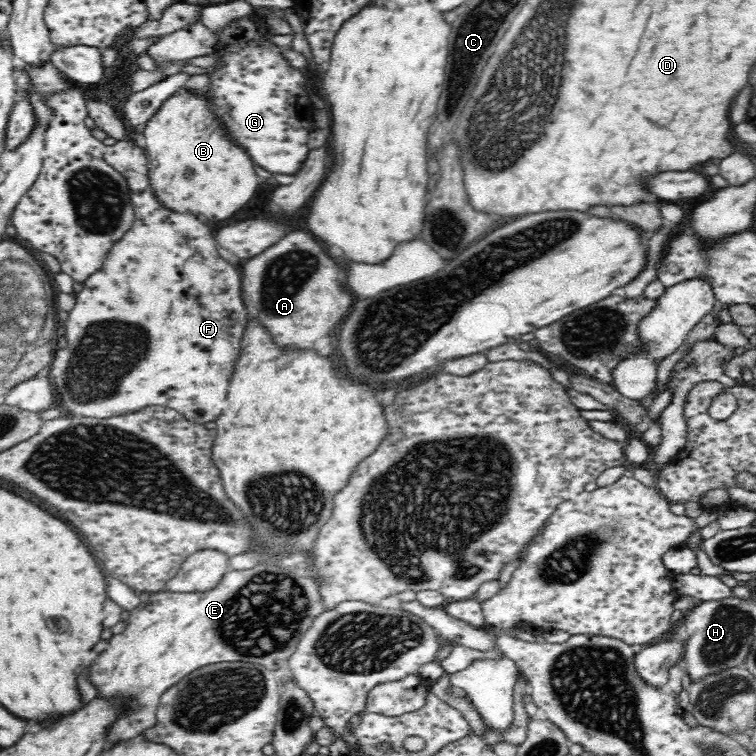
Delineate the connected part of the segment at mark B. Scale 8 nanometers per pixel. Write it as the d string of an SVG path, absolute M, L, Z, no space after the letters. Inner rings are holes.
M185 88L176 91L150 117L141 134L146 139L147 149L154 162L153 171L150 172L154 194L166 207L198 215L206 223L230 218L232 212L238 212L248 198L254 196L258 182L262 182L248 152L236 140L232 140L226 123L214 113L214 99L210 99L208 94L197 94Z

